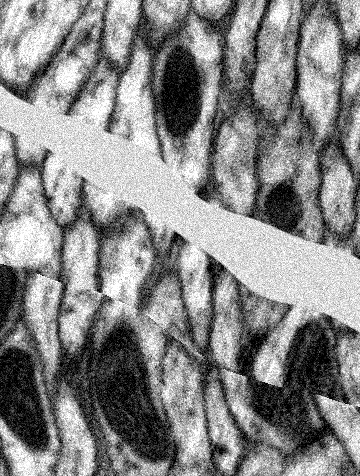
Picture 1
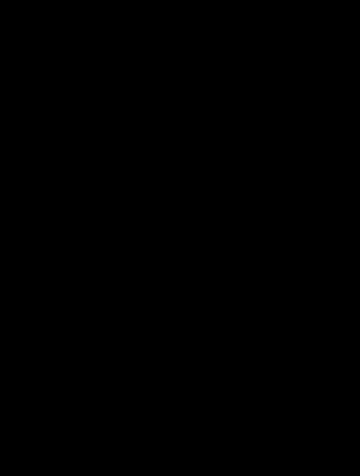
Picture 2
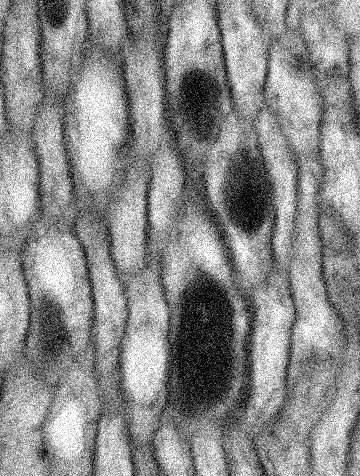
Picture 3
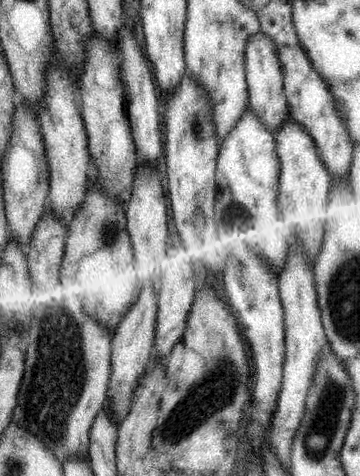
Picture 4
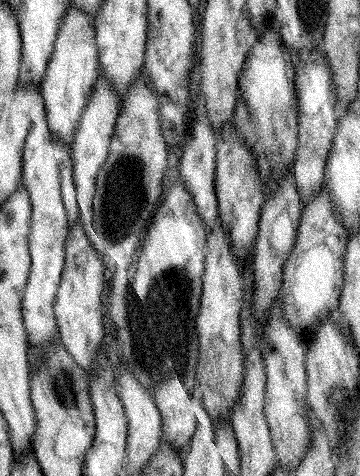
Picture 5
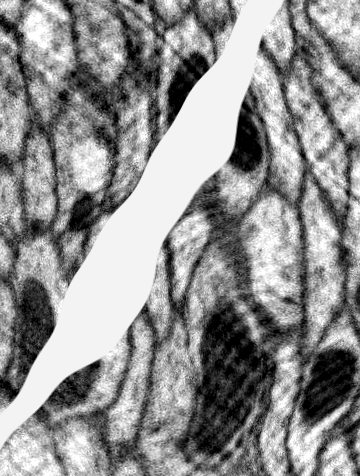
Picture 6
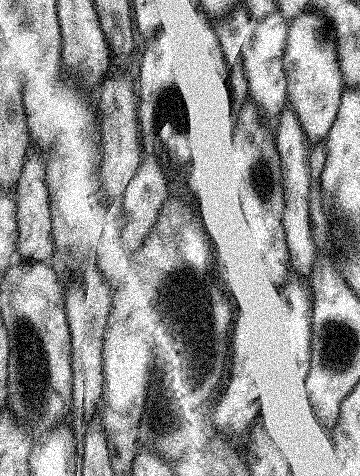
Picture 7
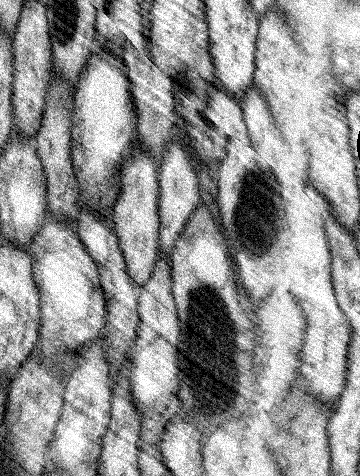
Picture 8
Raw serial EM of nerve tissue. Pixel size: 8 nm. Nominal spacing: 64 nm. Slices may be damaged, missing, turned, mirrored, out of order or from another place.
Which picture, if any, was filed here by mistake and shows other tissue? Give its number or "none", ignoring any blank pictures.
none

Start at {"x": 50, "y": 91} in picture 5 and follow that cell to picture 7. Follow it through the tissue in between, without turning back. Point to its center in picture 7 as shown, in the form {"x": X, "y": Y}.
{"x": 315, "y": 87}

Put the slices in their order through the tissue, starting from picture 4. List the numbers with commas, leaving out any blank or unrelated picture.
4, 1, 6, 7, 3, 8, 5

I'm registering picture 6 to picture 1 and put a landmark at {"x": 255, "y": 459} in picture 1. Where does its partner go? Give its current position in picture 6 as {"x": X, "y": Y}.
{"x": 87, "y": 449}

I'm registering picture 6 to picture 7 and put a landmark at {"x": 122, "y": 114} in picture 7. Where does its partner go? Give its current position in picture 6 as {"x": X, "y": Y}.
{"x": 140, "y": 88}

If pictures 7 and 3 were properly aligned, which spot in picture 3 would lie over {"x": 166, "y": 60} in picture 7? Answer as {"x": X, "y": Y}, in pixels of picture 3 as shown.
{"x": 194, "y": 40}

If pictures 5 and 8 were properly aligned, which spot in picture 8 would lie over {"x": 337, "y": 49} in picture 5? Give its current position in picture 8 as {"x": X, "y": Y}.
{"x": 39, "y": 56}

